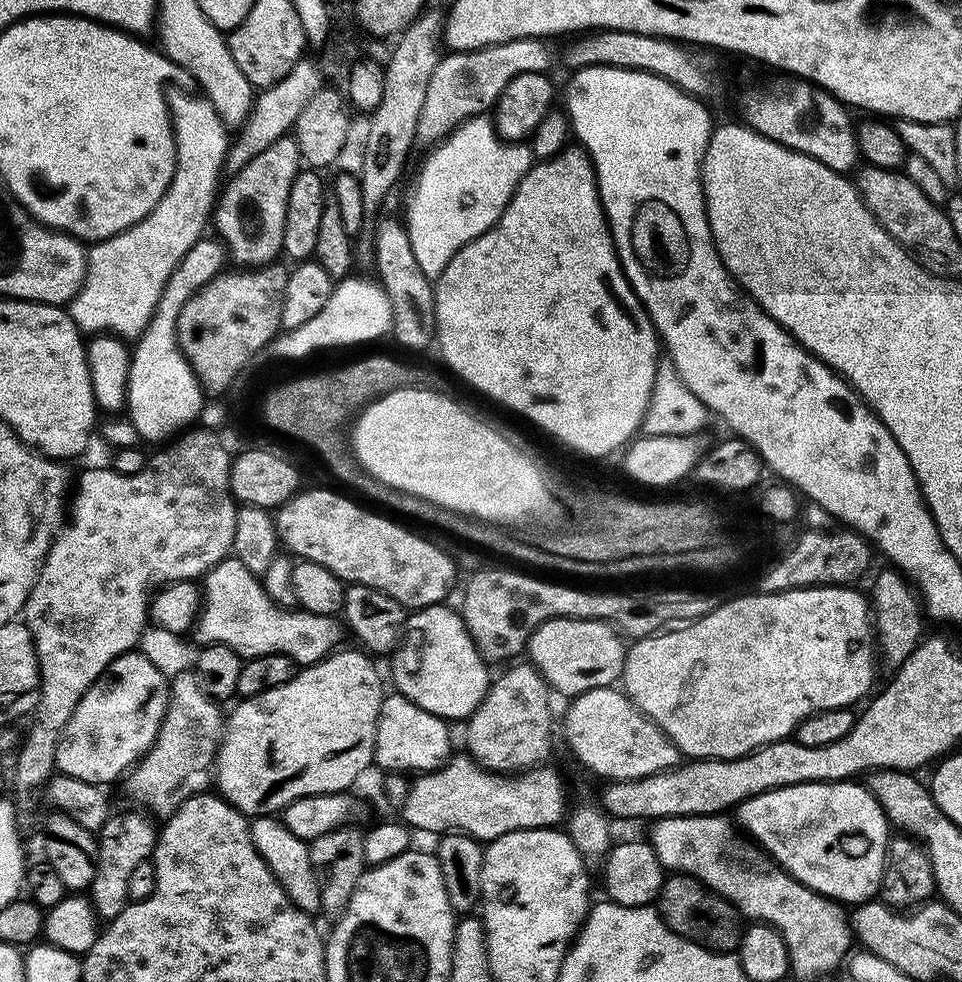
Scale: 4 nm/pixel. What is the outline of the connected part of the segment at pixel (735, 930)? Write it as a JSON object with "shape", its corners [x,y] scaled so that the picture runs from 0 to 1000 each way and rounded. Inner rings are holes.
{"shape":[[[710,890],[695,891],[686,904],[684,928],[696,948],[710,957],[721,959],[725,966],[754,971],[764,970],[768,966],[771,952],[769,930],[760,919],[734,903],[729,896]]]}

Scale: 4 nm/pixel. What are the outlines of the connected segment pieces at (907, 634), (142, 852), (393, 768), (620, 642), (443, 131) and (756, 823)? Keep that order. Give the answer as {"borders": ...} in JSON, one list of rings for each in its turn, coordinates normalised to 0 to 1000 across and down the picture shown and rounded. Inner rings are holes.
{"borders":[[[[919,576],[912,585],[904,602],[904,622],[909,628],[909,656],[918,679],[920,676],[924,682],[936,680],[956,655],[963,636],[957,612],[936,579]]],[[[150,825],[137,826],[141,827],[117,826],[102,848],[104,865],[100,875],[98,898],[91,912],[101,933],[108,939],[117,937],[133,922],[135,890],[149,876],[155,875],[162,865],[164,843],[163,840],[158,840],[159,832]]],[[[415,707],[400,708],[395,726],[393,727],[393,739],[391,740],[391,769],[389,771],[390,781],[400,782],[403,788],[436,788],[439,786],[452,786],[453,783],[462,781],[471,769],[470,749],[466,746],[467,738],[456,733],[451,727],[430,719],[420,709]]],[[[580,627],[559,637],[547,661],[548,671],[563,686],[571,702],[589,711],[619,701],[637,700],[648,689],[650,667],[650,649],[636,636],[626,631],[594,631],[591,627]]],[[[552,37],[492,53],[467,52],[458,56],[455,67],[451,67],[451,75],[447,75],[447,88],[443,88],[443,104],[439,104],[433,140],[456,144],[482,123],[515,111],[516,101],[526,88],[530,88],[530,84],[534,84],[534,79],[552,73],[569,74],[574,65],[574,49],[570,45],[573,44],[569,40]]],[[[862,796],[806,802],[772,815],[763,831],[768,842],[816,888],[853,912],[889,923],[914,909],[925,840],[915,818],[897,797]]]]}

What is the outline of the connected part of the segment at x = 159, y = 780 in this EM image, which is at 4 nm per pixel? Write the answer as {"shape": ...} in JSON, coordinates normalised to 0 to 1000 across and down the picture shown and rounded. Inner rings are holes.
{"shape":[[[203,683],[178,689],[175,722],[162,755],[127,794],[134,813],[141,818],[138,820],[149,821],[159,832],[174,833],[193,817],[193,813],[217,805],[222,794],[225,765],[229,762],[235,736],[234,726],[229,726],[229,721],[226,714],[212,706]]]}

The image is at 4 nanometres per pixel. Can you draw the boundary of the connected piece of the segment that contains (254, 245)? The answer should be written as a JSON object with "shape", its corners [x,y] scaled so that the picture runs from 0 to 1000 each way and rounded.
{"shape":[[[300,136],[272,153],[272,157],[240,180],[238,187],[236,184],[232,188],[222,209],[222,236],[239,258],[240,268],[245,268],[242,270],[268,273],[271,269],[284,268],[294,258],[297,206],[301,202],[301,189],[306,189],[306,181],[312,174],[310,145],[307,137]]]}

